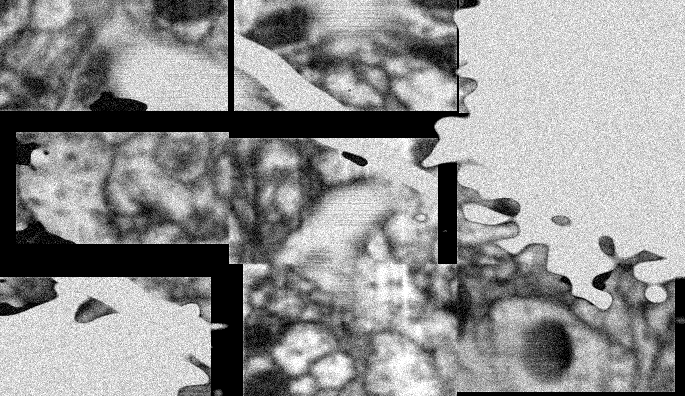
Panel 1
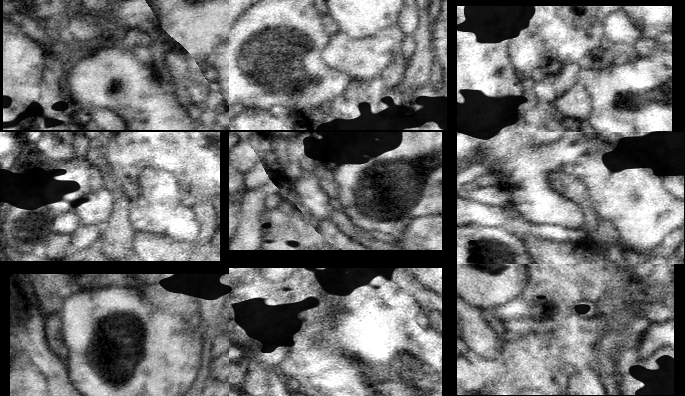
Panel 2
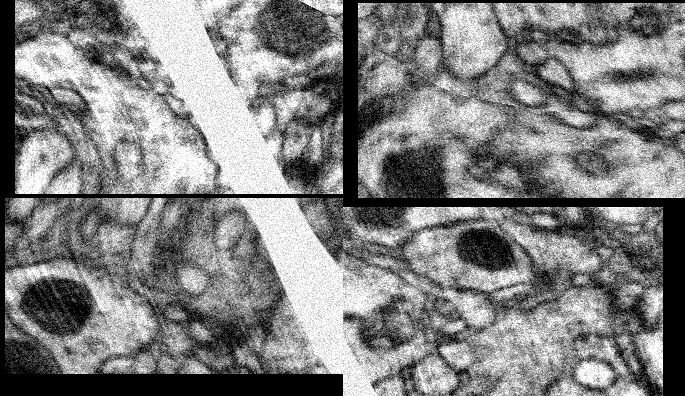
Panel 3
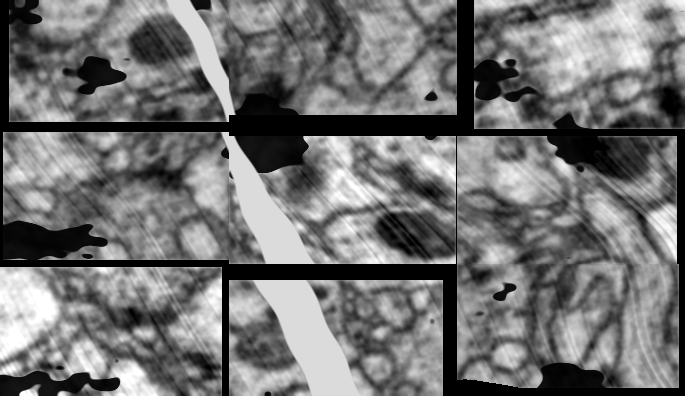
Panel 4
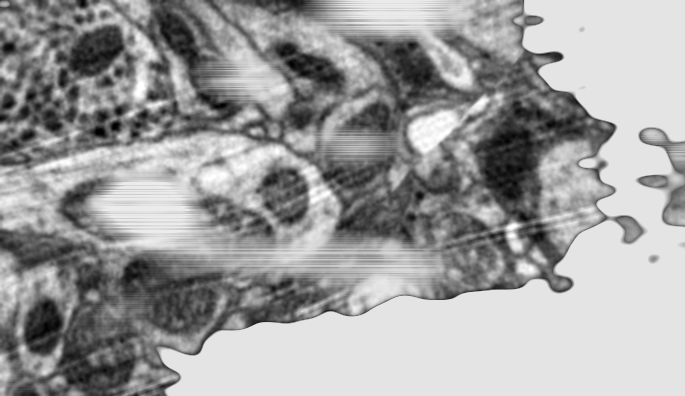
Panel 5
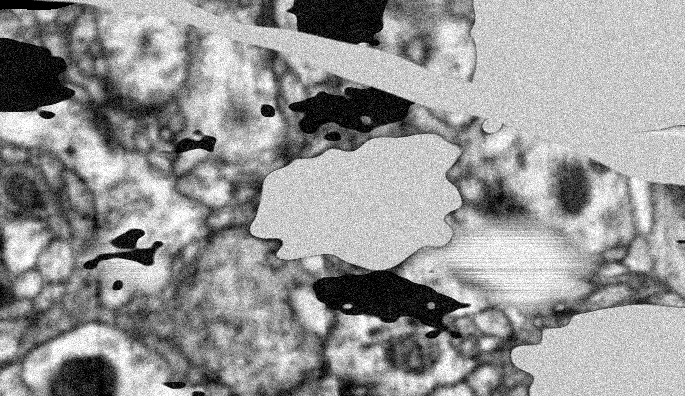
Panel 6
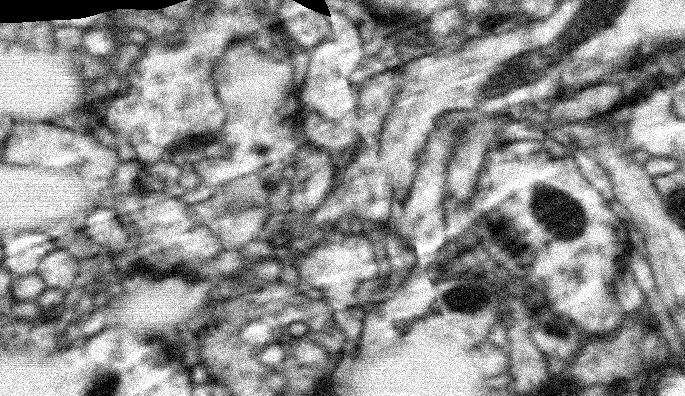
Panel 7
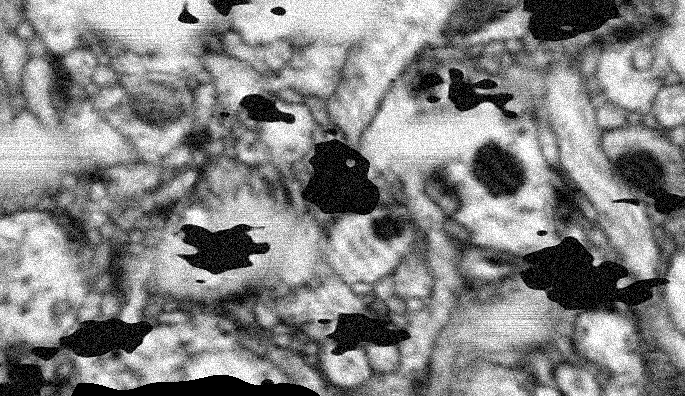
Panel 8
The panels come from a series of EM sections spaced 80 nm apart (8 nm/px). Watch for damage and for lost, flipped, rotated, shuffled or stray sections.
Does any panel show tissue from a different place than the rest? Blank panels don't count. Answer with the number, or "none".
5

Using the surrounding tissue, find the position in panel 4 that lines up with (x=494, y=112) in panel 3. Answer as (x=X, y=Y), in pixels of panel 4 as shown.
(x=380, y=91)

